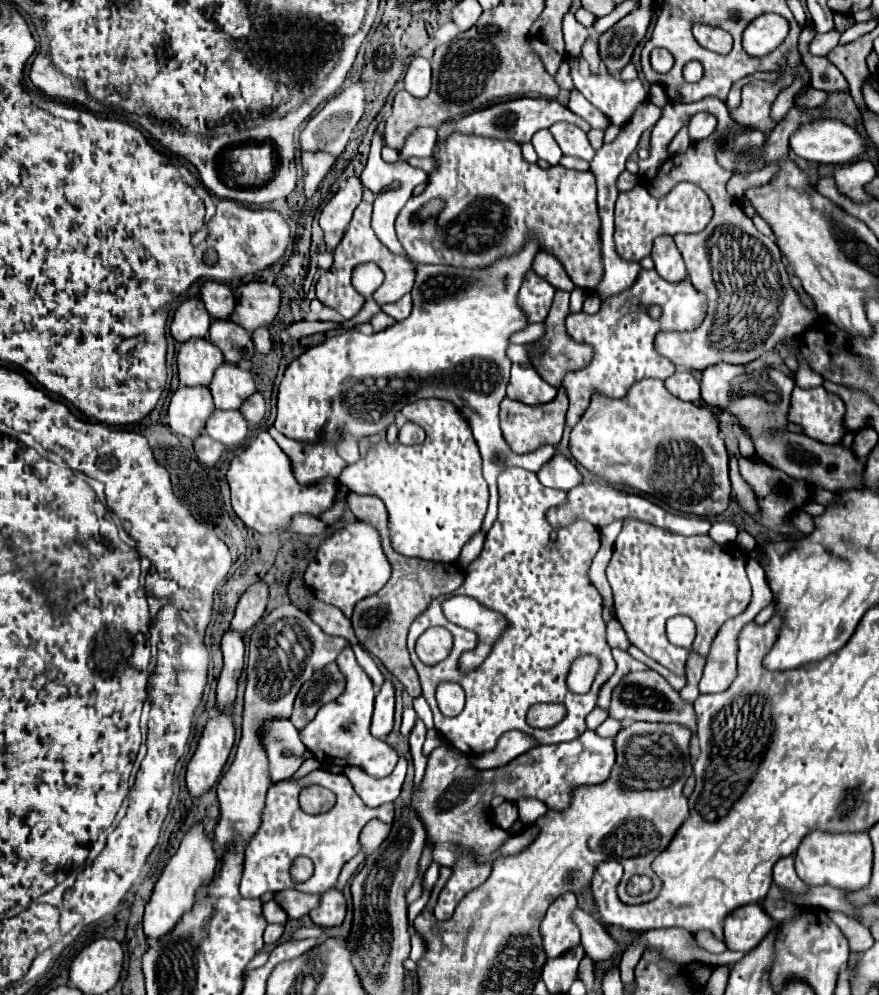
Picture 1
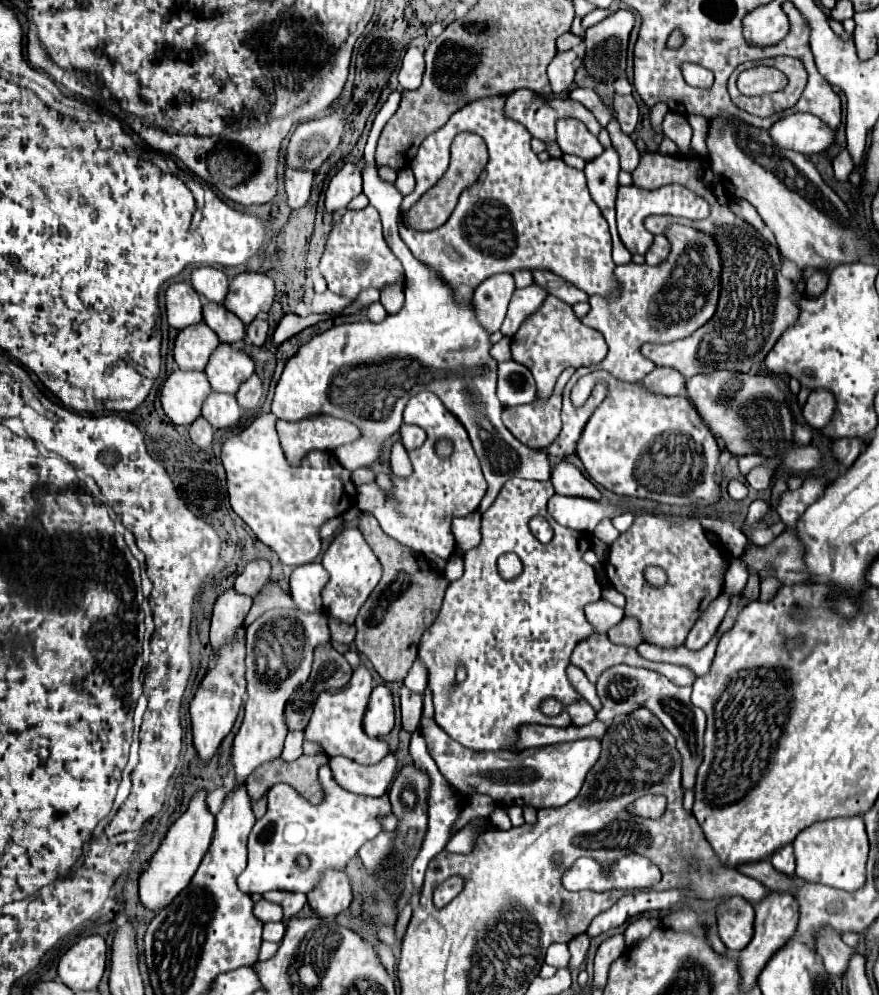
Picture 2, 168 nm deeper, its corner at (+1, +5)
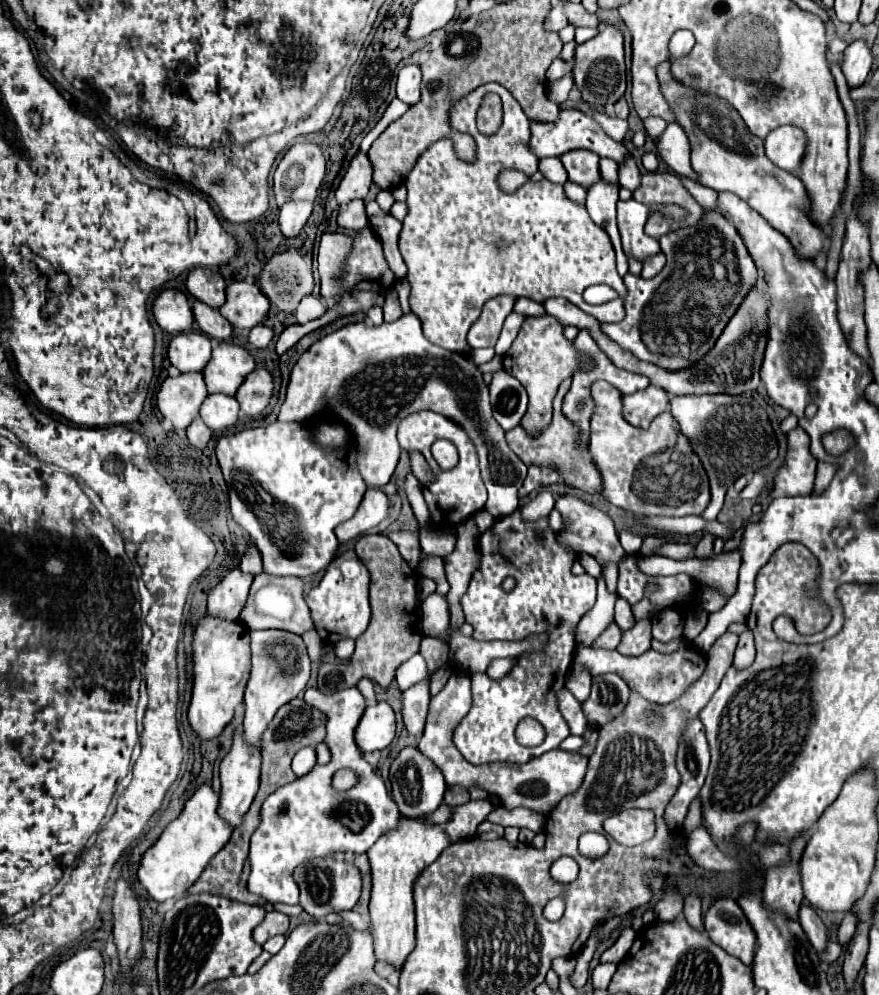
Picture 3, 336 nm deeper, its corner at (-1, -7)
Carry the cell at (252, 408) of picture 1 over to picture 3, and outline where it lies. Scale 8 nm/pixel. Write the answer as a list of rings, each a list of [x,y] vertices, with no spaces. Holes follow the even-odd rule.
[[[265,367],[253,369],[243,385],[237,389],[235,399],[241,405],[241,411],[249,417],[257,417],[271,401],[273,395],[273,375]]]

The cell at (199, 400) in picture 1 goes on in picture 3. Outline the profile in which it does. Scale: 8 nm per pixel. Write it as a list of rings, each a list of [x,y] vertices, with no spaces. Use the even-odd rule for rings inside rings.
[[[181,373],[177,377],[167,377],[161,383],[157,407],[177,429],[185,429],[199,413],[199,407],[207,395],[209,393],[201,373]]]

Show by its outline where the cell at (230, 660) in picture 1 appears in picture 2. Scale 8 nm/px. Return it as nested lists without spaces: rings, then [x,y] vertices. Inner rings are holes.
[[[233,589],[225,591],[213,609],[211,619],[211,645],[213,651],[219,651],[227,643],[233,643],[237,629],[243,627],[243,621],[253,605],[253,599],[237,595]]]

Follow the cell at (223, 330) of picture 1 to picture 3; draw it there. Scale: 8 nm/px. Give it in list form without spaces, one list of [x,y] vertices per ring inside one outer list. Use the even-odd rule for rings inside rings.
[[[203,301],[193,303],[193,317],[199,329],[217,341],[227,341],[233,333],[233,327],[229,325],[229,321],[217,309],[205,305]]]

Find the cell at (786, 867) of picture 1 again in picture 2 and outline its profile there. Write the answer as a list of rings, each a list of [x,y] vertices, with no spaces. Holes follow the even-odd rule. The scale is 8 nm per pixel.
[[[781,847],[781,851],[773,853],[773,859],[769,859],[773,863],[773,867],[777,867],[777,871],[785,873],[785,875],[793,875],[795,873],[795,857],[793,857],[793,847]]]

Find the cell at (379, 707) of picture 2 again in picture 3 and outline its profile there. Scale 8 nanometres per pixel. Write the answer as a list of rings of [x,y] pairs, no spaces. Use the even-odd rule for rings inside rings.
[[[377,703],[365,709],[357,729],[355,743],[363,753],[385,749],[395,737],[395,713],[387,703]]]

